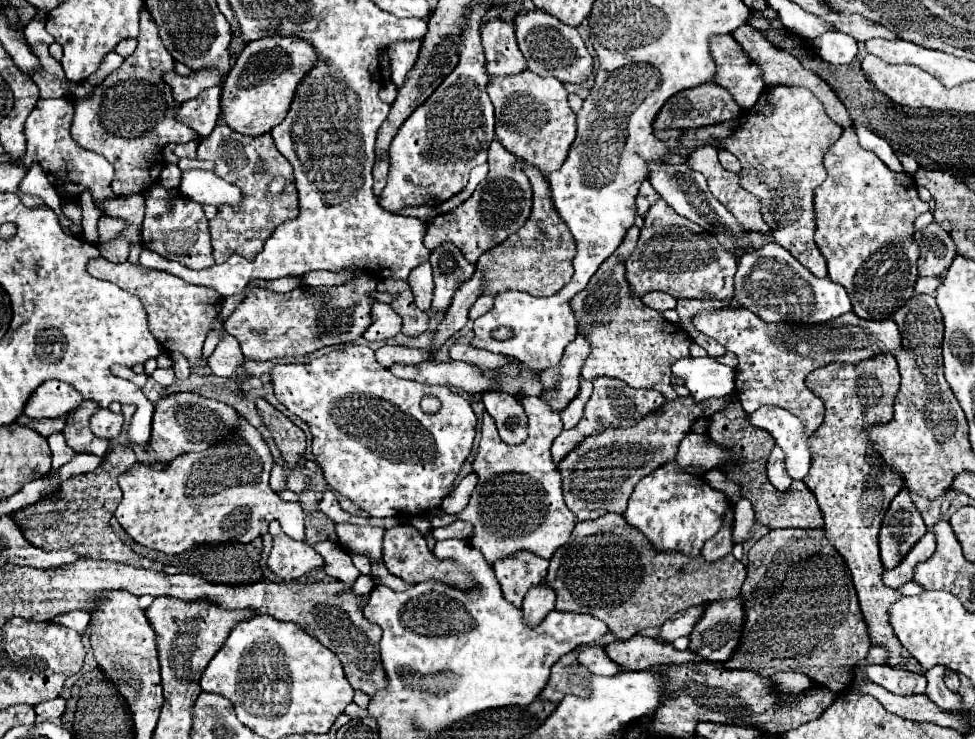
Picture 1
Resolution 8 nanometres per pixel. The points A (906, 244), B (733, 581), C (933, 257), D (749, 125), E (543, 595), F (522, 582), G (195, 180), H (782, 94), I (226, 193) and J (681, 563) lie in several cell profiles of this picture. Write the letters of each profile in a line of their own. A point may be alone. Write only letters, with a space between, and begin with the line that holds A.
A
B J
C
D H
E
F
G I

